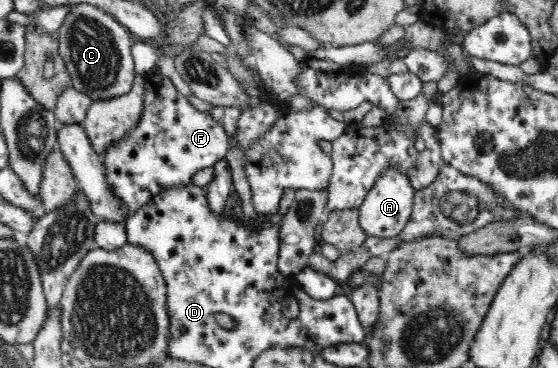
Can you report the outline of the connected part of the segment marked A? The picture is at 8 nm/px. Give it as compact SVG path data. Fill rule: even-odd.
M387 169L373 185L363 204L358 209L359 226L367 239L387 240L397 238L407 226L414 203L414 191L403 173Z

